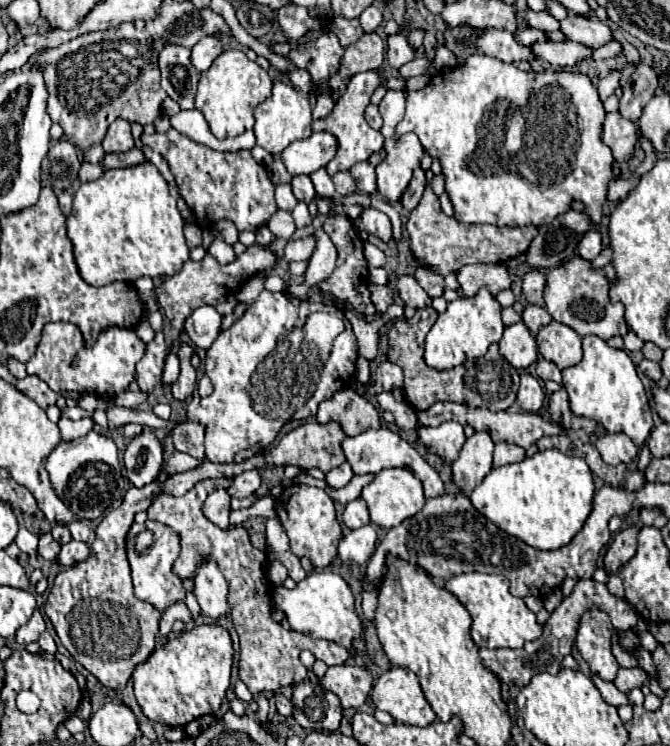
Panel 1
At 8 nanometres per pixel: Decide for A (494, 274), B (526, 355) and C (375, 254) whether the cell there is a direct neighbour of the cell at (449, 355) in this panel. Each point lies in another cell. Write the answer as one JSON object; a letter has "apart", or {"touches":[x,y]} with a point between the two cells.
{"A":{"touches":[478,292]},"B":{"touches":[501,335]},"C":"apart"}

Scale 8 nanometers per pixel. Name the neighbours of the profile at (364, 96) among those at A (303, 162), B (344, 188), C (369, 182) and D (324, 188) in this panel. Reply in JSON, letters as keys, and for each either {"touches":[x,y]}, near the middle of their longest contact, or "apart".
{"A":{"touches":[335,140]},"B":{"touches":[339,171]},"C":{"touches":[358,162]},"D":{"touches":[327,172]}}

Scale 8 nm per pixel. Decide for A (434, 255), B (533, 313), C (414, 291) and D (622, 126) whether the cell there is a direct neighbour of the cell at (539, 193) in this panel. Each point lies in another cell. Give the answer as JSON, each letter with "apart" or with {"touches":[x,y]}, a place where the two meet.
{"A":{"touches":[494,224]},"B":"apart","C":"apart","D":{"touches":[603,140]}}

